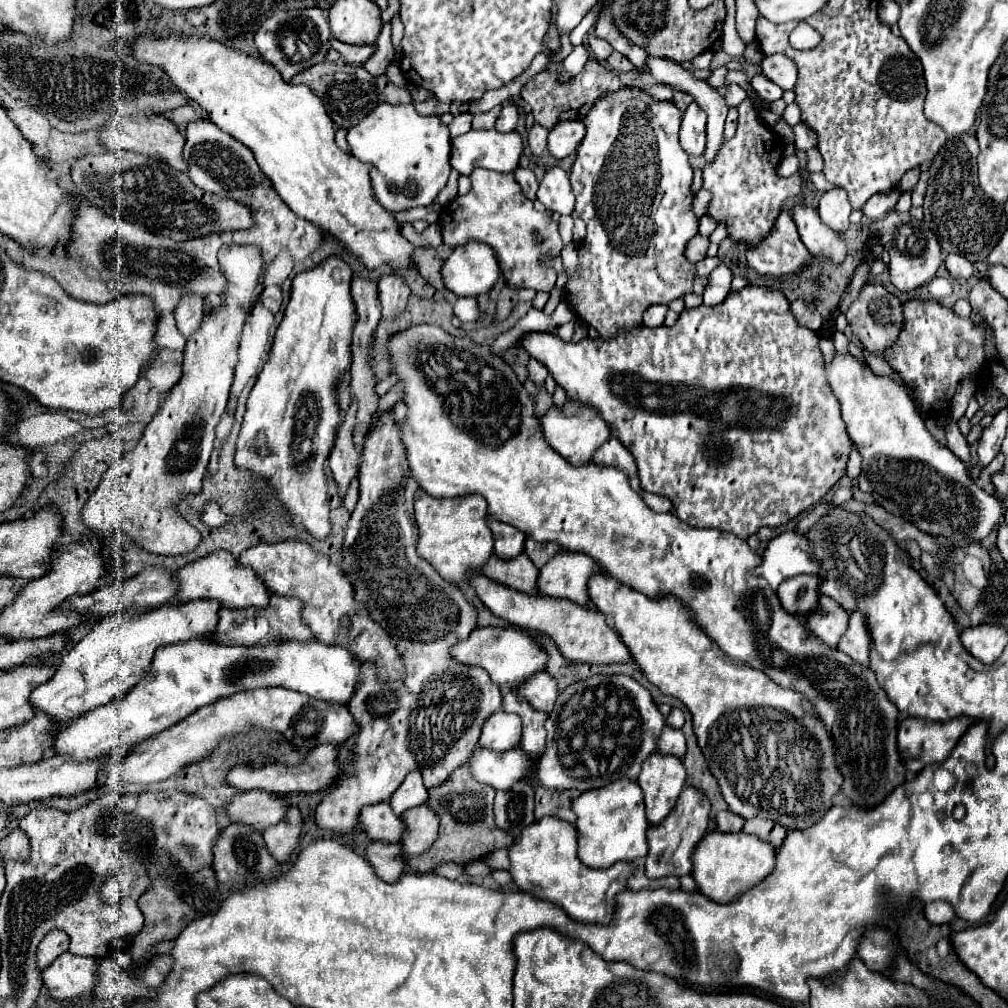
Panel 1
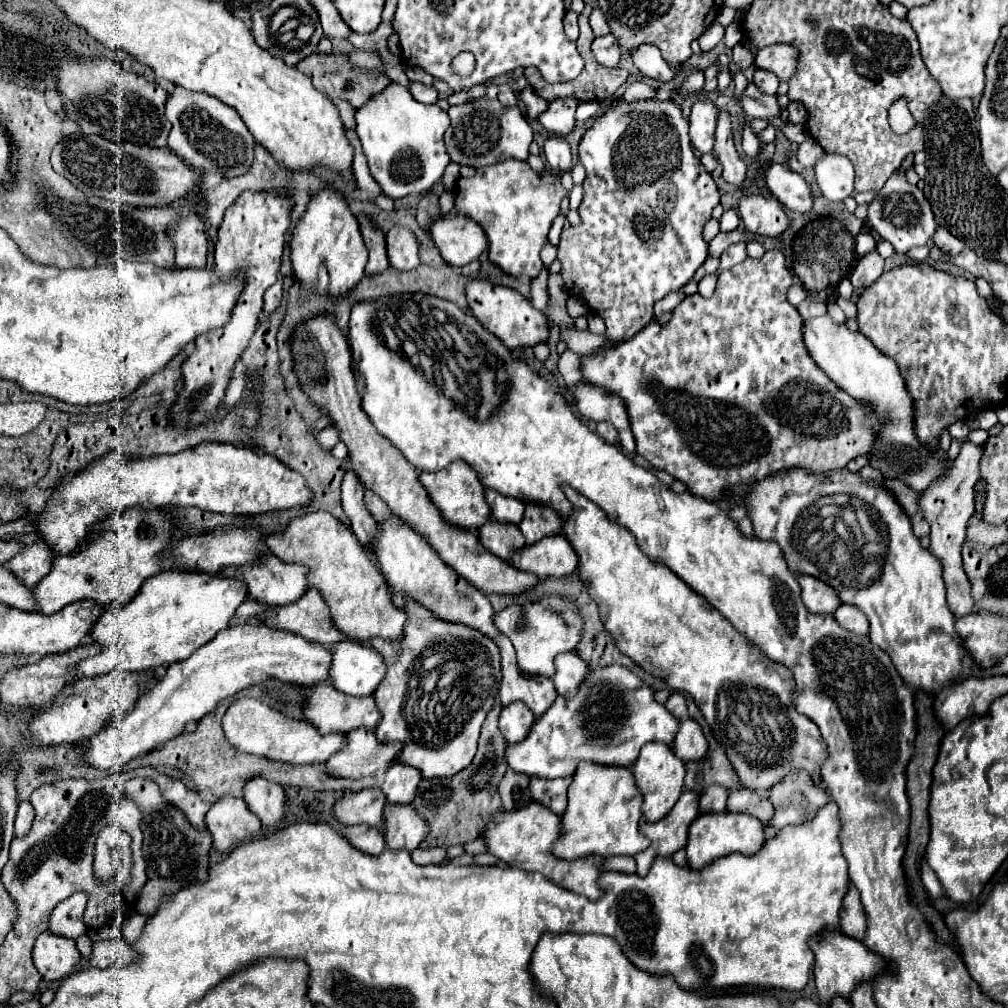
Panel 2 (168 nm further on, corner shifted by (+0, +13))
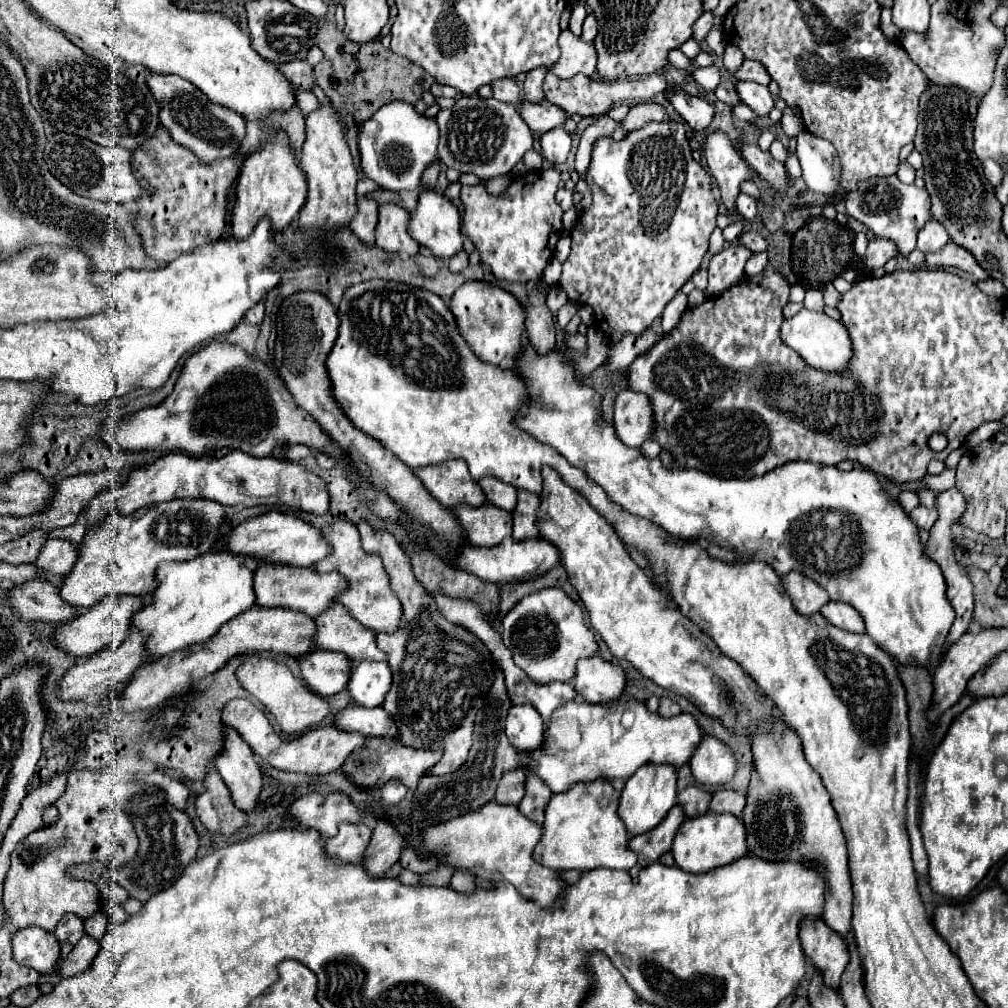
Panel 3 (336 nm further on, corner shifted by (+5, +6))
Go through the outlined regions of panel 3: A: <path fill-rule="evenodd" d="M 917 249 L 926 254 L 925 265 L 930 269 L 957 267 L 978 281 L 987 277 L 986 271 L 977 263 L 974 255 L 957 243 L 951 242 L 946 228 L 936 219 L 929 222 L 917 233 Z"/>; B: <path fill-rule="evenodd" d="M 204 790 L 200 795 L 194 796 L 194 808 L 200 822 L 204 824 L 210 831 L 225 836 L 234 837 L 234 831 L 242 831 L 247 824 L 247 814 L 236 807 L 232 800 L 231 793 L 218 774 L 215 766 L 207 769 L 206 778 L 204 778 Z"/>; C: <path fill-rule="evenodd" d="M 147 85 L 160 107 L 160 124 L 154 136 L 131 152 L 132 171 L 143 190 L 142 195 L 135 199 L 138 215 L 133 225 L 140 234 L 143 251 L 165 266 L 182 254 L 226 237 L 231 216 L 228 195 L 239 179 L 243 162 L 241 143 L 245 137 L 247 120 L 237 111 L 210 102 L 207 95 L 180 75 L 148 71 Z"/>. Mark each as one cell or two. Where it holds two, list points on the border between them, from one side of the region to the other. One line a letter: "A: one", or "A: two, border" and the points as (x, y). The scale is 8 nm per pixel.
A: two, border (950, 242), (938, 249), (926, 254)
B: one
C: two, border (160, 124), (169, 132), (175, 142), (189, 148), (204, 162), (228, 156), (240, 148)

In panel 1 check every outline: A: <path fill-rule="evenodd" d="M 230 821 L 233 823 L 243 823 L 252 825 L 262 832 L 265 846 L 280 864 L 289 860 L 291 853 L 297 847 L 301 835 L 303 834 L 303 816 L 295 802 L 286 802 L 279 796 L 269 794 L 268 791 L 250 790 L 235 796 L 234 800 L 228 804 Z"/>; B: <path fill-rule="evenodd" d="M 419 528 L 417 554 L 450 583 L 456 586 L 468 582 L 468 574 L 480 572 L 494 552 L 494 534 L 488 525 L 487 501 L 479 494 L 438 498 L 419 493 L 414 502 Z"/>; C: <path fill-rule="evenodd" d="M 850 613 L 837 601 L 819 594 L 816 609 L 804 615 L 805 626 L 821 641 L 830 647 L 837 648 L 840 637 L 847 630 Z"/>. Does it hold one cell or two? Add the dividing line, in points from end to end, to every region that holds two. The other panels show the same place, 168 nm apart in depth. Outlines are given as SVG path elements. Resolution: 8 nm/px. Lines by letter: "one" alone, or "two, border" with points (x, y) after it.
A: two, border (289, 802), (279, 820), (260, 830)
B: one
C: one

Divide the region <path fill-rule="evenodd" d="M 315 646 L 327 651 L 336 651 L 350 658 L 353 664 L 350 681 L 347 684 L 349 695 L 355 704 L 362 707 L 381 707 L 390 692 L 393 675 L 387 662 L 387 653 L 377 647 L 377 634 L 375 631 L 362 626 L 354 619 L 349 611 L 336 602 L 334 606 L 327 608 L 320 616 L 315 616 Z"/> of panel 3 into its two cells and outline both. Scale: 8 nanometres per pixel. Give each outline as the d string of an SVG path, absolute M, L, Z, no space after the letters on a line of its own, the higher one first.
M336 602L320 616L315 616L315 646L336 651L352 662L387 661L387 653L377 647L375 631L362 626L349 611Z
M360 661L353 664L349 695L362 707L381 707L390 692L393 675L387 661Z

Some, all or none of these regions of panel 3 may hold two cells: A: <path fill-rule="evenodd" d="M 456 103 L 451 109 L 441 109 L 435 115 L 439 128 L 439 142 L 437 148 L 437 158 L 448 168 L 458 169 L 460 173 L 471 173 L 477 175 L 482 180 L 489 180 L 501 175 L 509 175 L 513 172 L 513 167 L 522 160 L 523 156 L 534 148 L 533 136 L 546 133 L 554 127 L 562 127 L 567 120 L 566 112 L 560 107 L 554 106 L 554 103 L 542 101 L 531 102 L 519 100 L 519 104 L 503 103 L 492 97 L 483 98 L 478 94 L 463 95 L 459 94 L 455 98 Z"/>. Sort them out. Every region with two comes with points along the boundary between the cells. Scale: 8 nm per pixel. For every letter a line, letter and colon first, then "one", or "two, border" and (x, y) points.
A: two, border (518, 105), (519, 115), (534, 134)

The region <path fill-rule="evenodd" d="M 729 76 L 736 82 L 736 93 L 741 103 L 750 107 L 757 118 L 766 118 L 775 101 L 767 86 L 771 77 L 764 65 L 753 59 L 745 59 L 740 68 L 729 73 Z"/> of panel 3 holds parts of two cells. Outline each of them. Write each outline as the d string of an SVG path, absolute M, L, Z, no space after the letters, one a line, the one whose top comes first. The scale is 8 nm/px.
M745 59L739 69L729 73L729 76L737 81L751 81L760 83L760 85L768 85L771 81L768 71L762 63L753 59Z
M737 81L736 93L741 103L750 107L755 116L766 118L775 106L774 98L766 85L751 81Z

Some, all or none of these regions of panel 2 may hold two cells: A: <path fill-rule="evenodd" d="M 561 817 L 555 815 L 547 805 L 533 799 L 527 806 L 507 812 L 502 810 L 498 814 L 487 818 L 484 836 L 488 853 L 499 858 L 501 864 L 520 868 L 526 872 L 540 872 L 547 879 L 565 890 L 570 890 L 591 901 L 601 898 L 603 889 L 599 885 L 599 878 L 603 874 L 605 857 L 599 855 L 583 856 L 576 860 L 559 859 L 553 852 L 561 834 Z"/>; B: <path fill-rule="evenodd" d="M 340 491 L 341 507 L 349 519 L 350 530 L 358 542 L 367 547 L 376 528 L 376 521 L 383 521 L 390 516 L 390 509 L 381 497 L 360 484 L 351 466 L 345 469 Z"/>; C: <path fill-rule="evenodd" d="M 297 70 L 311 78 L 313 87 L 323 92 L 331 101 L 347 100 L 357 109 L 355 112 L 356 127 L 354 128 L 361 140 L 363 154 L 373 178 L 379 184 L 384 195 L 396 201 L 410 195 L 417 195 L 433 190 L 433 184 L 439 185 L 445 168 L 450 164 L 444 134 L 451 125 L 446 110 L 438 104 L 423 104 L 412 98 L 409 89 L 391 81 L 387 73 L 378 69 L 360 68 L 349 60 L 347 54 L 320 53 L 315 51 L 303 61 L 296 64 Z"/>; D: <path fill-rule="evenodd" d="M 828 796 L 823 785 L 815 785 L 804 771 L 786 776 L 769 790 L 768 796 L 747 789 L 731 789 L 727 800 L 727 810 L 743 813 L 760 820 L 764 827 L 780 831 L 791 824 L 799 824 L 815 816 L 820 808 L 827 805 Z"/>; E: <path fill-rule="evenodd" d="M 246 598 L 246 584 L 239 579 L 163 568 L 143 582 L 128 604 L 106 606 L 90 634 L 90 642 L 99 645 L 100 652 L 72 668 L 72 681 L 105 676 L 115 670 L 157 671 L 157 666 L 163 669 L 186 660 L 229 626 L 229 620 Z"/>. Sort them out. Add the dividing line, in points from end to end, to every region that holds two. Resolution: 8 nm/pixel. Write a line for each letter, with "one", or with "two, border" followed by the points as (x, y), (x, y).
A: one
B: two, border (364, 487), (362, 502), (376, 520)
C: two, border (392, 81), (374, 94), (357, 109)
D: two, border (768, 796), (774, 808), (774, 813), (769, 823), (770, 827)
E: one

